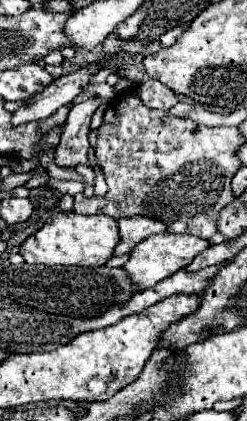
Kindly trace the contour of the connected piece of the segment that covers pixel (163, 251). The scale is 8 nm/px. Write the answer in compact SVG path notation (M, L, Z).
M166 232L156 234L156 236L150 236L150 238L138 242L132 248L128 262L124 264L124 272L130 278L132 286L136 286L136 288L142 286L142 290L146 290L148 286L154 286L154 282L160 282L162 278L168 278L170 274L188 266L208 246L210 246L208 240L200 240L200 238L194 238L188 234L166 234Z

